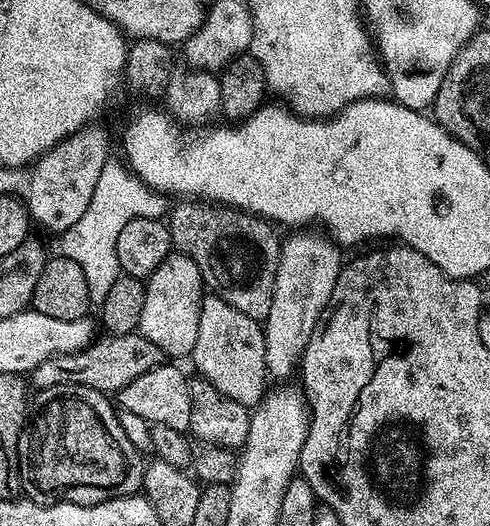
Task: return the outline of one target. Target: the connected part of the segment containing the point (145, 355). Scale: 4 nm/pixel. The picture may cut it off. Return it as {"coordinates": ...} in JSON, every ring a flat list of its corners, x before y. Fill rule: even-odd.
{"coordinates":[[142,334,108,335,104,339,97,338,94,342,70,355,60,355,55,359,47,359,30,373,33,388,52,387,56,383,70,385,86,385,95,391,115,393,122,390,130,381,138,381,142,373,150,373,155,367,165,362,166,356,154,341]]}

